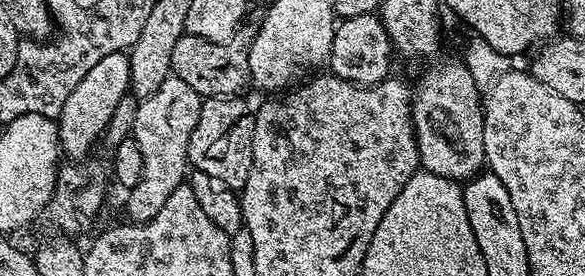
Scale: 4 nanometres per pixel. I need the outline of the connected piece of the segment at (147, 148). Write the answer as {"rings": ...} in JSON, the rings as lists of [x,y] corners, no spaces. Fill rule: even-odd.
{"rings":[[[173,77],[166,79],[152,97],[141,100],[137,104],[138,112],[134,115],[134,131],[132,137],[136,145],[140,145],[140,157],[144,159],[144,171],[135,187],[129,188],[126,199],[126,211],[129,222],[147,223],[160,213],[164,201],[168,201],[172,189],[183,183],[188,175],[188,141],[192,137],[192,129],[196,129],[196,121],[200,121],[200,109],[203,96]]]}

